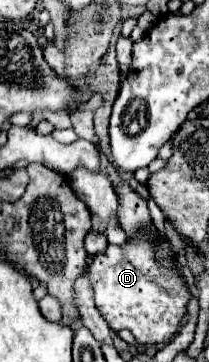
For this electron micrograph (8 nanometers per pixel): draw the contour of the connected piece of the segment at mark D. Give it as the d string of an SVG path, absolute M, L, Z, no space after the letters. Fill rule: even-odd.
M157 232L137 234L133 240L127 240L125 246L109 244L105 254L93 258L87 274L93 286L95 306L115 332L129 330L139 344L169 342L179 332L185 304L189 302L189 290L173 266L171 248L161 242ZM155 240L159 240L161 254L167 260L165 266L157 266L155 262Z

